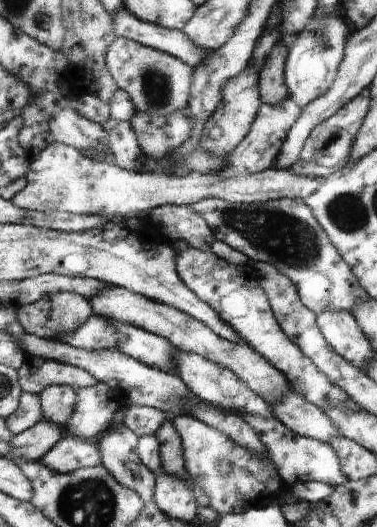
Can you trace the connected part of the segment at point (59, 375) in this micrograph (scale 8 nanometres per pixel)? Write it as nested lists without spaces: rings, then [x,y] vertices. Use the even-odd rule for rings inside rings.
[[[28,354],[25,366],[20,370],[20,380],[24,391],[42,394],[53,385],[73,386],[75,390],[99,386],[99,378],[84,368],[47,360]]]

